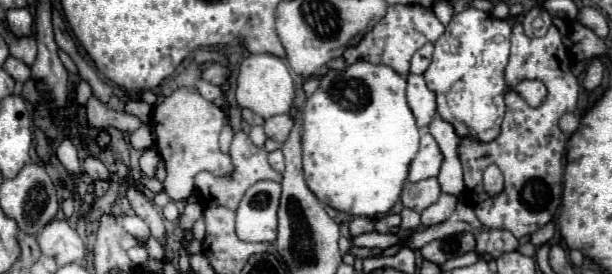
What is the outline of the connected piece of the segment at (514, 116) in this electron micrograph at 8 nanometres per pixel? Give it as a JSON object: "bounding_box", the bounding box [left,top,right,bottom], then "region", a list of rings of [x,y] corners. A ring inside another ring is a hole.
{"bounding_box":[458,22,578,238],"region":[[[516,22],[512,26],[512,54],[506,66],[506,74],[504,80],[508,84],[504,100],[506,100],[506,116],[502,122],[502,130],[500,136],[492,142],[480,142],[476,138],[460,138],[458,144],[458,156],[464,168],[464,182],[466,182],[466,196],[468,196],[468,204],[474,208],[478,220],[484,226],[490,228],[502,228],[502,230],[510,230],[516,238],[522,238],[526,234],[534,234],[536,230],[540,230],[544,224],[548,224],[560,204],[560,186],[562,186],[562,158],[564,158],[564,150],[566,150],[566,142],[568,138],[562,134],[562,130],[558,128],[558,120],[562,114],[566,112],[574,112],[576,104],[578,104],[578,78],[572,74],[570,70],[570,58],[564,58],[568,54],[566,46],[562,44],[562,34],[558,32],[558,28],[552,24],[548,34],[542,38],[530,38],[524,34],[522,24]],[[524,78],[530,80],[542,80],[548,88],[548,96],[546,100],[538,106],[538,108],[530,108],[514,90],[514,84],[522,82]],[[488,164],[496,164],[502,174],[504,174],[504,192],[498,194],[496,198],[490,198],[484,188],[482,188],[482,170]]]}

